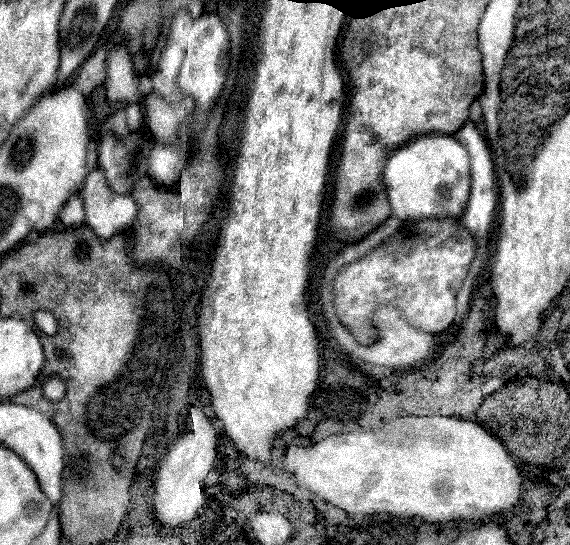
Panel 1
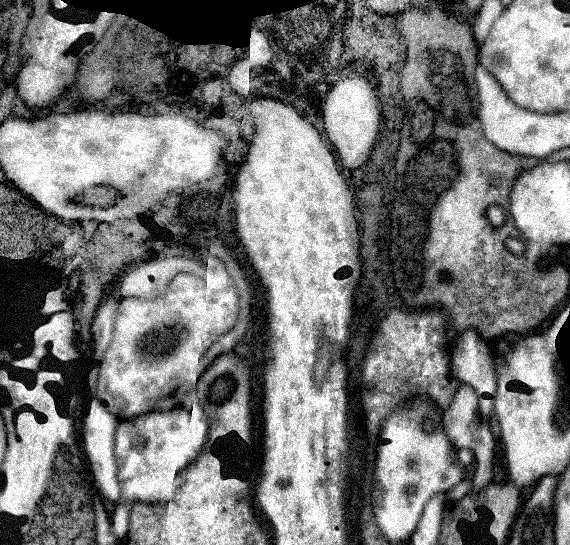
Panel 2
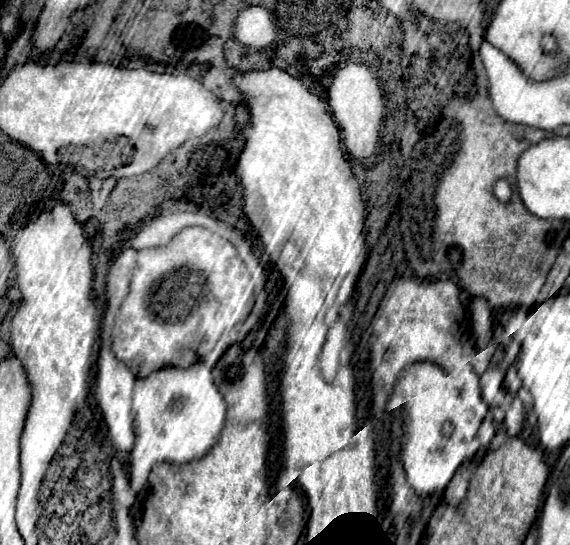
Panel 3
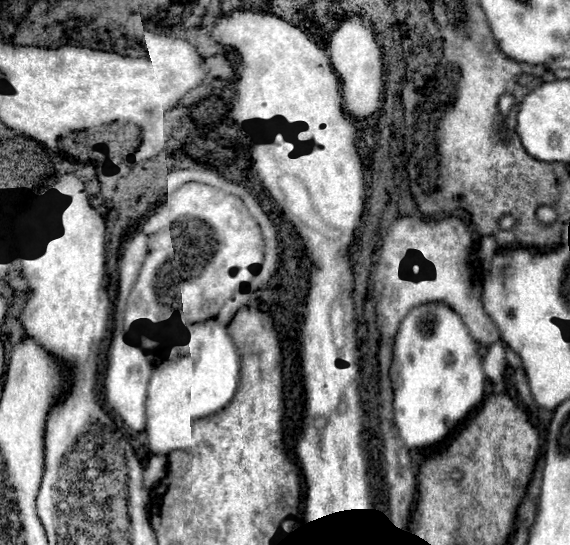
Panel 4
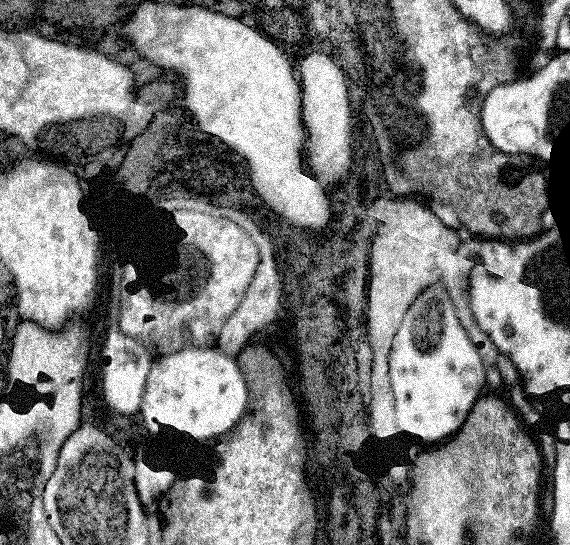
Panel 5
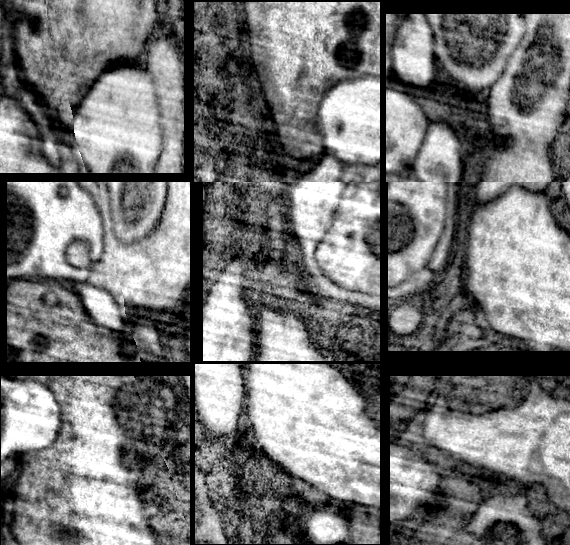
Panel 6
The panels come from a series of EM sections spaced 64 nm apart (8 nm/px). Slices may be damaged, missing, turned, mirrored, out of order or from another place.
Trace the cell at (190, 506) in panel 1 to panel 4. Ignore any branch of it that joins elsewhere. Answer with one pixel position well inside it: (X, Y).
(357, 58)

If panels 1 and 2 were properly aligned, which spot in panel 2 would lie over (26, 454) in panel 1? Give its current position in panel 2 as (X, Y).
(514, 111)

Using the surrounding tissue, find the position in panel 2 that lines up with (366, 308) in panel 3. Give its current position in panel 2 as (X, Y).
(355, 329)

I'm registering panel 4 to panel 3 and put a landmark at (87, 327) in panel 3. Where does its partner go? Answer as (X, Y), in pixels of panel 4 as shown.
(99, 314)

